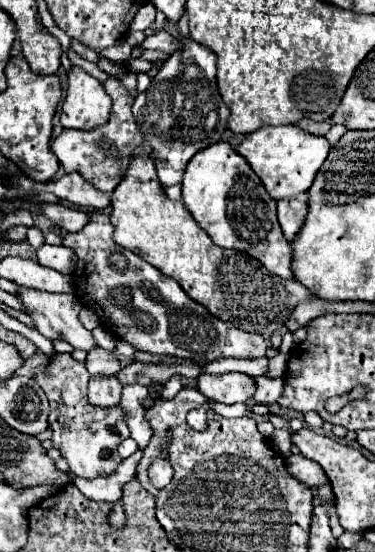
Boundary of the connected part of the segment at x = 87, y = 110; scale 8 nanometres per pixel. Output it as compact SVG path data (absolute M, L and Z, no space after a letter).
M78 66L68 70L68 94L60 114L64 128L92 130L108 120L110 106L112 100L100 80Z

